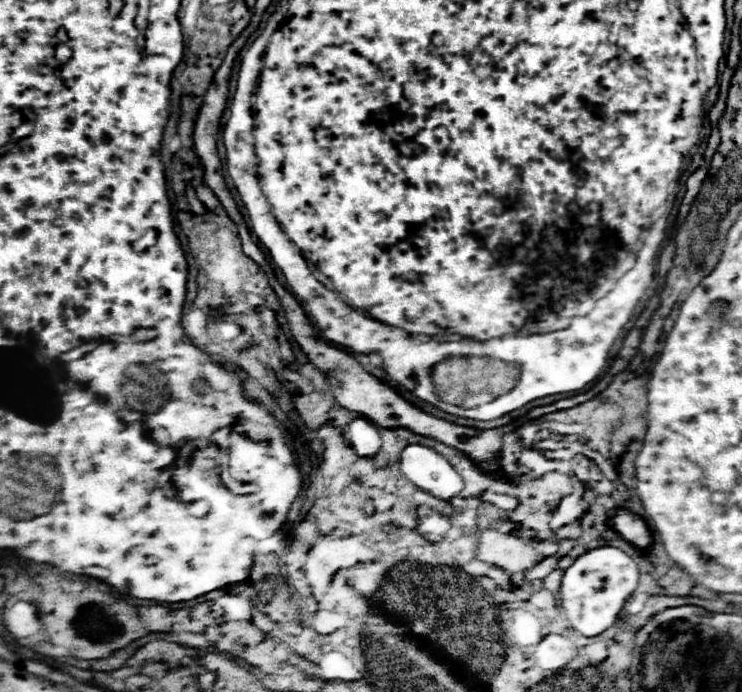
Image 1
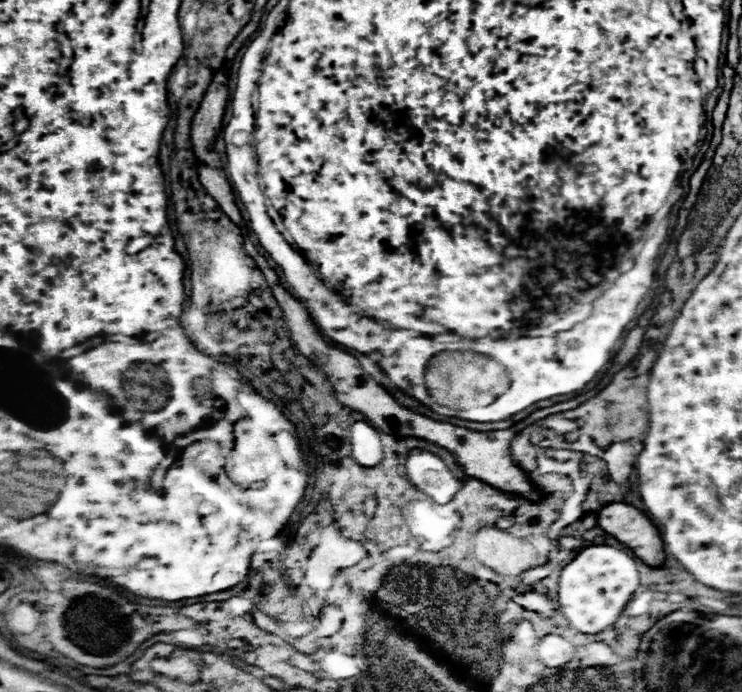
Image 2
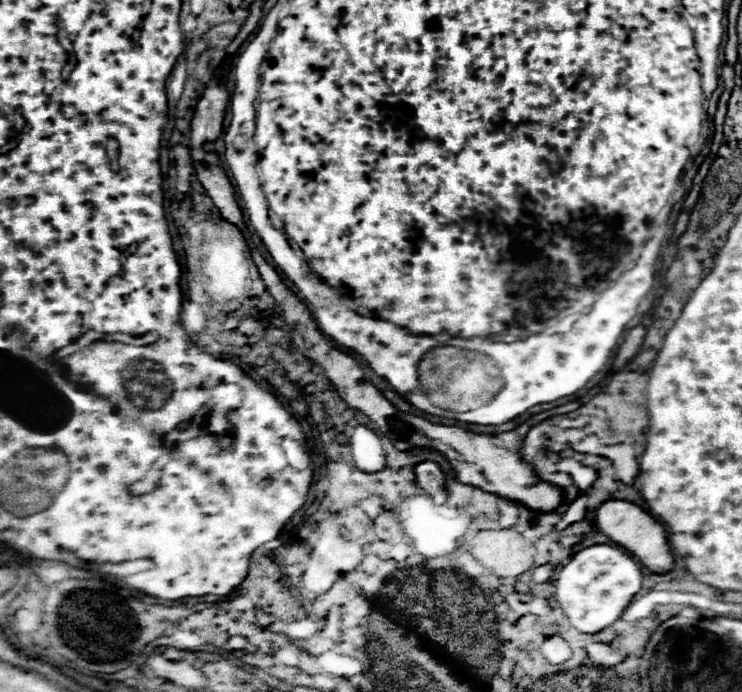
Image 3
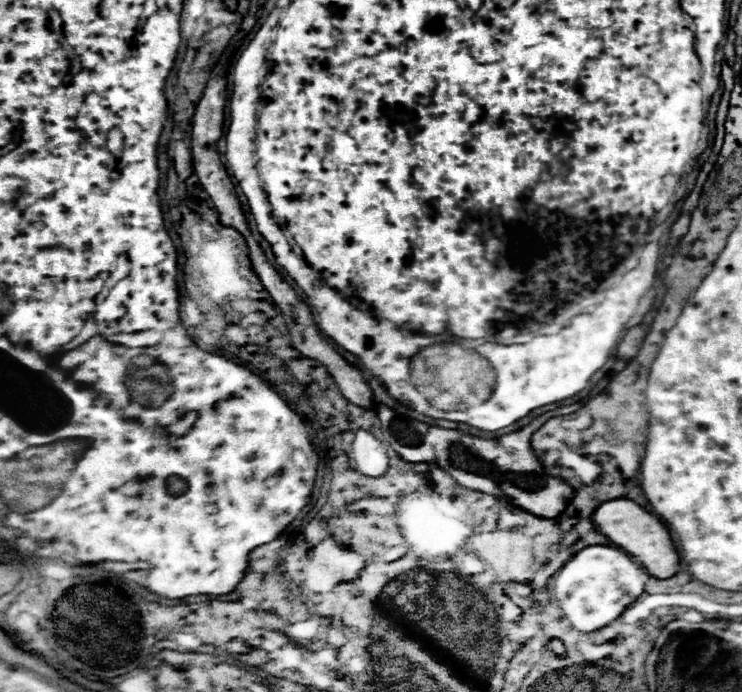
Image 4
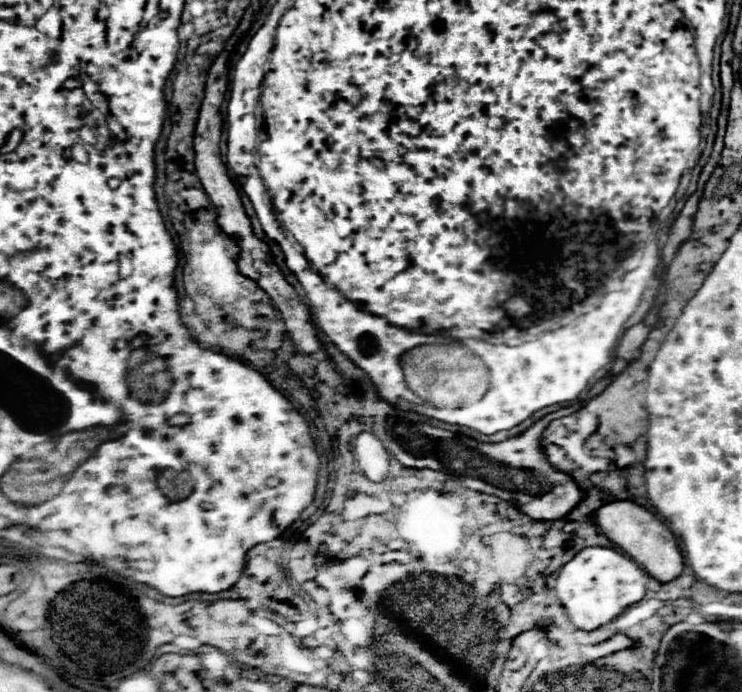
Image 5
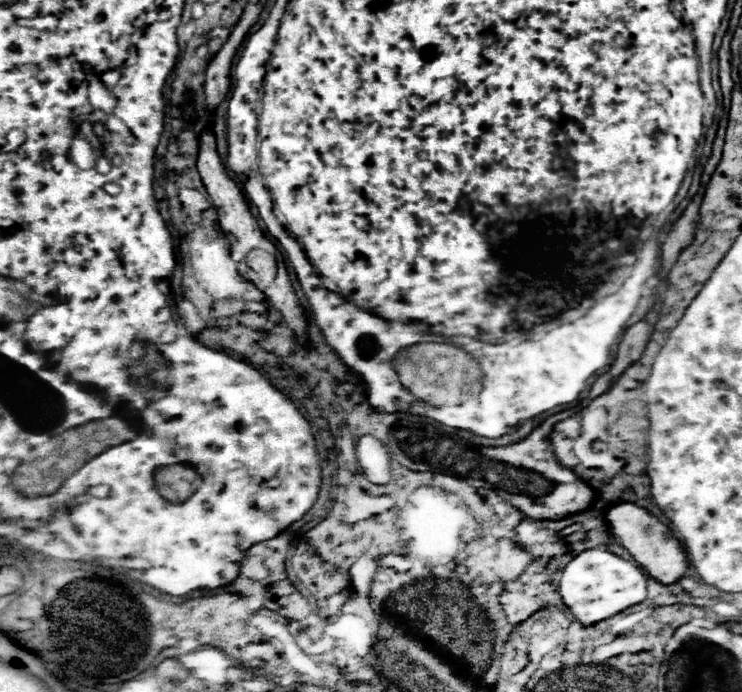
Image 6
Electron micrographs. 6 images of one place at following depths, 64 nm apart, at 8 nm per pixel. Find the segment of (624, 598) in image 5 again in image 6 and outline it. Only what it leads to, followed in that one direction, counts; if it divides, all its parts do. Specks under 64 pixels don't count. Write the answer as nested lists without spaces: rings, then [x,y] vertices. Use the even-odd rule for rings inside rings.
[[[584,550],[578,554],[562,572],[560,578],[560,590],[562,600],[572,610],[574,618],[584,624],[596,624],[600,620],[606,620],[618,612],[624,612],[626,608],[640,604],[646,600],[646,574],[642,570],[634,570],[634,564],[604,550]]]

